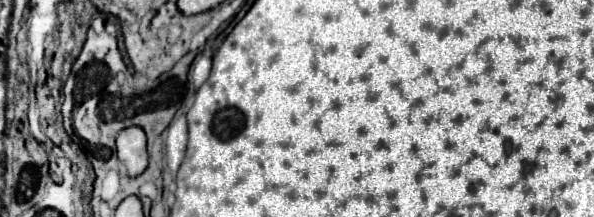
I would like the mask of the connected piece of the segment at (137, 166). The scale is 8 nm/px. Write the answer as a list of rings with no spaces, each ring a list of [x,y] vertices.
[[[127,127],[117,137],[119,161],[127,167],[131,177],[137,177],[147,167],[147,137],[141,127]]]

